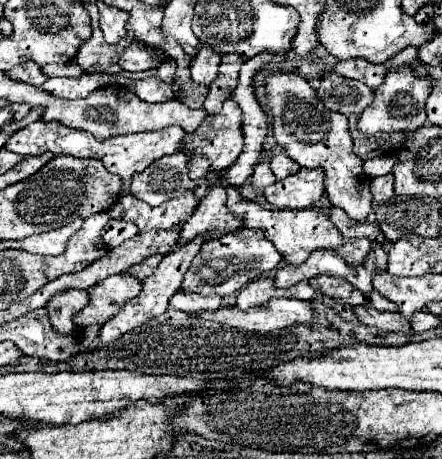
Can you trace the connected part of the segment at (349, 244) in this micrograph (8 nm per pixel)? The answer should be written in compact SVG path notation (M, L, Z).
M227 187L227 197L229 197L229 201L227 201L229 211L233 211L235 215L243 217L243 227L263 229L265 237L275 243L279 253L291 265L303 263L311 251L321 249L321 247L335 249L343 259L347 259L347 263L363 263L363 259L367 257L367 251L371 249L371 241L369 239L347 239L347 237L343 237L335 229L335 225L331 223L331 219L327 217L327 213L323 209L281 209L281 211L269 211L269 209L263 209L259 203L249 203L233 187Z

